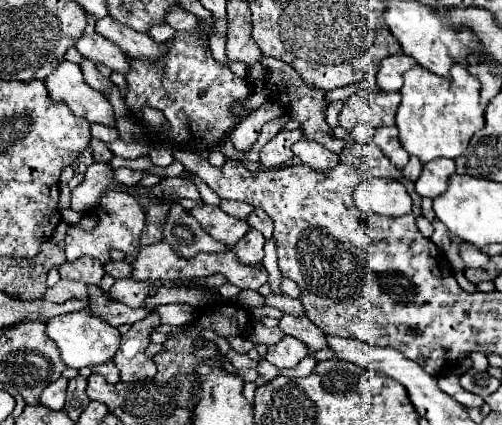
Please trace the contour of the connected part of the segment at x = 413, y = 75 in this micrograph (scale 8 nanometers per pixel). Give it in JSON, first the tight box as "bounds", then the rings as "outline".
{"bounds":[374,64,484,168],"outline":[[[456,64],[454,68],[450,68],[450,76],[452,78],[442,78],[422,66],[410,68],[404,74],[404,86],[400,90],[402,102],[396,112],[398,128],[396,126],[378,128],[374,134],[374,144],[396,166],[400,168],[406,166],[410,154],[418,156],[424,164],[440,156],[458,158],[466,150],[472,134],[484,126],[484,108],[480,104],[480,82],[466,70],[466,64]]]}

